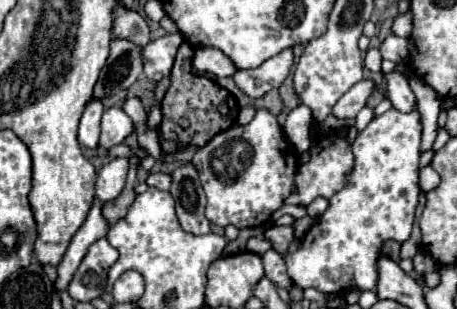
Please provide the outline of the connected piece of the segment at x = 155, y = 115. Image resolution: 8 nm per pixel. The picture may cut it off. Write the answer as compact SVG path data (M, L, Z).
M155 104L155 106L151 106L151 110L149 110L149 114L147 114L145 126L147 126L149 130L157 130L159 124L161 124L161 108Z

